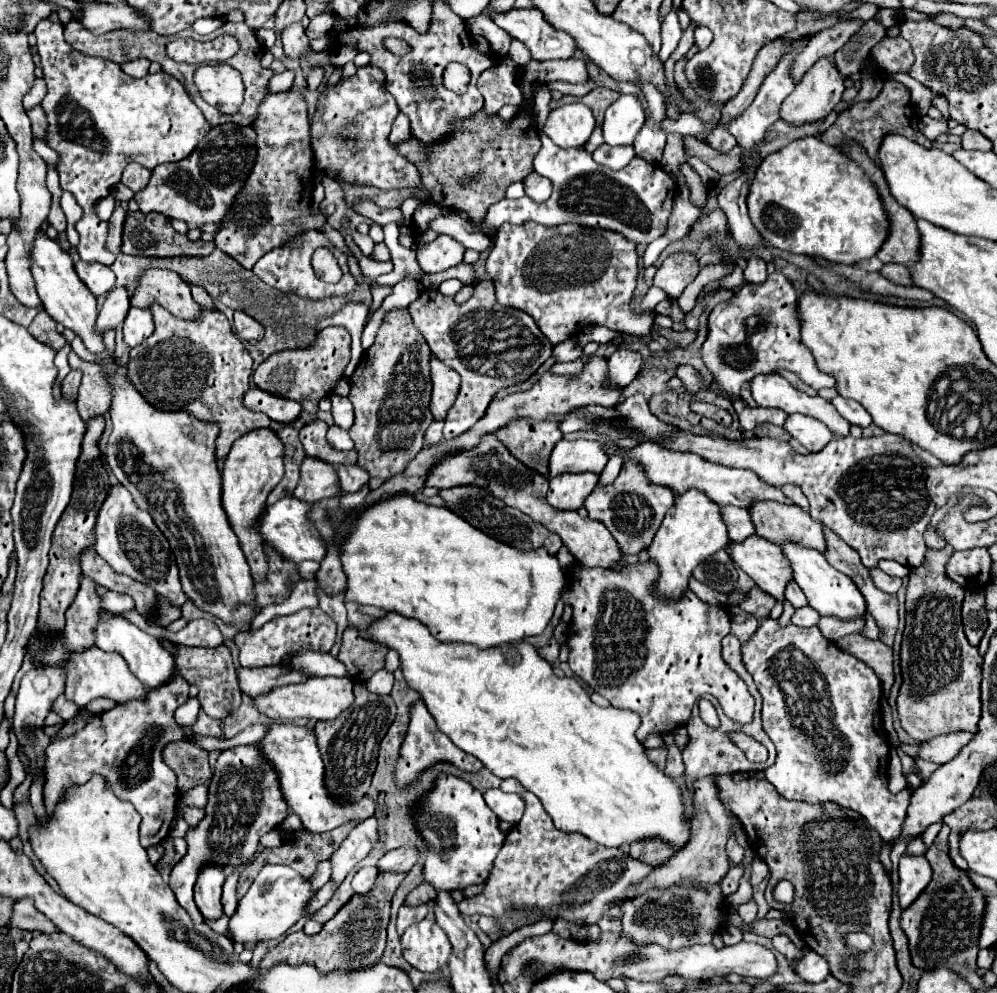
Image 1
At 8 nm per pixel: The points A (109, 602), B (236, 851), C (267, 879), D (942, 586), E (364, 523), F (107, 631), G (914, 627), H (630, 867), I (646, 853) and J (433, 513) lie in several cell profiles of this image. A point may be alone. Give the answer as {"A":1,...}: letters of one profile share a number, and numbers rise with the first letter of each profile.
{"A":1,"B":2,"C":3,"D":4,"E":5,"F":6,"G":4,"H":7,"I":8,"J":5}

